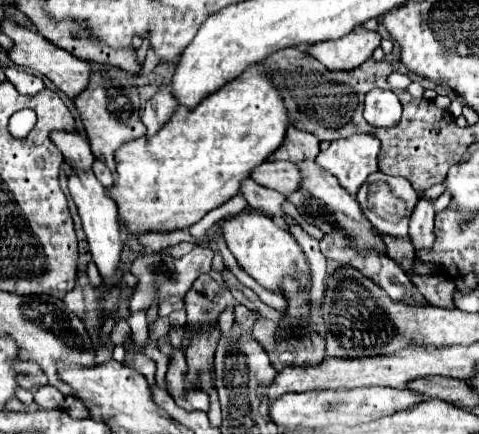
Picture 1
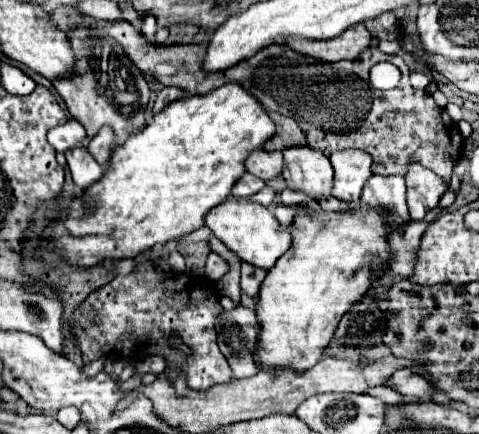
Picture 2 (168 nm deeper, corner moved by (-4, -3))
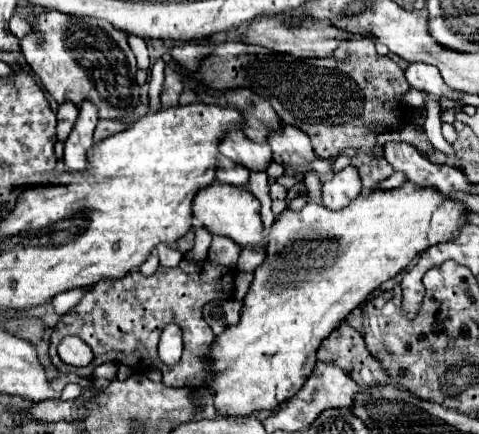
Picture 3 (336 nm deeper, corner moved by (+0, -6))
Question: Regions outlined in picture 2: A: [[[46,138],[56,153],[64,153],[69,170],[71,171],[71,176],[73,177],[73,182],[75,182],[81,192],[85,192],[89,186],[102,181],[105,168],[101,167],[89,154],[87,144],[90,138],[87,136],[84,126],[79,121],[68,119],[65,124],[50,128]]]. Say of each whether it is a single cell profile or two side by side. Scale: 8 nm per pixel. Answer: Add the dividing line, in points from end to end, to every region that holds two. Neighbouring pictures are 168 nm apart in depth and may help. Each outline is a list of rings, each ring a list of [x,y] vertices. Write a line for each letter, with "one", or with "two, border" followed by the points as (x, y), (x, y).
A: two, border (88, 137), (83, 144), (79, 144), (64, 153)

